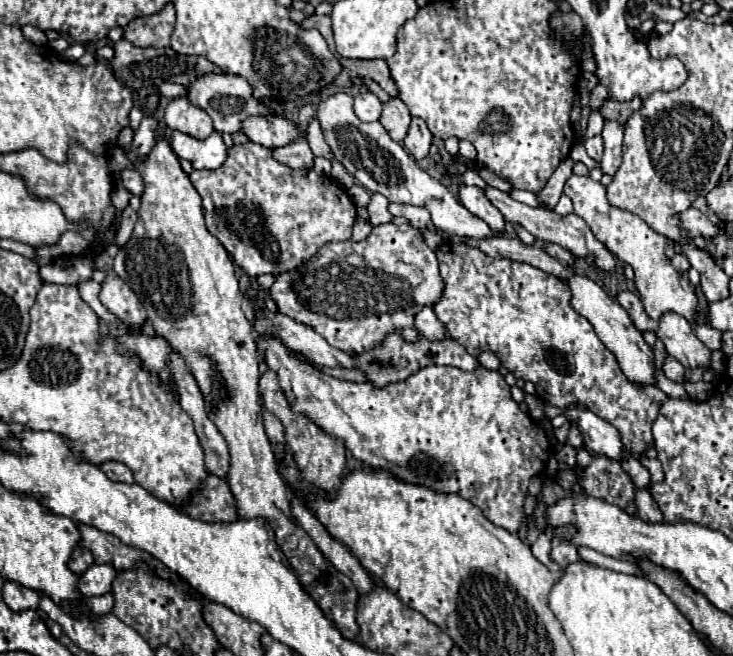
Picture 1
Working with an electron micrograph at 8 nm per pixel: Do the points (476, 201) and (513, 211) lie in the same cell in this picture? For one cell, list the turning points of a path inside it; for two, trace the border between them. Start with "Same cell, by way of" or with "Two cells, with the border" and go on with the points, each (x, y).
Two cells, with the border (483, 188), (486, 198), (489, 198), (490, 202), (502, 213), (502, 216), (504, 217), (504, 220), (506, 222)

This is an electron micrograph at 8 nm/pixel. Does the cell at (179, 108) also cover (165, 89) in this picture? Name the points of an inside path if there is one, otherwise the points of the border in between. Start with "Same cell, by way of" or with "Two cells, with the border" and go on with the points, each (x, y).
Two cells, with the border (168, 101), (174, 98), (179, 98), (180, 96), (185, 96)

